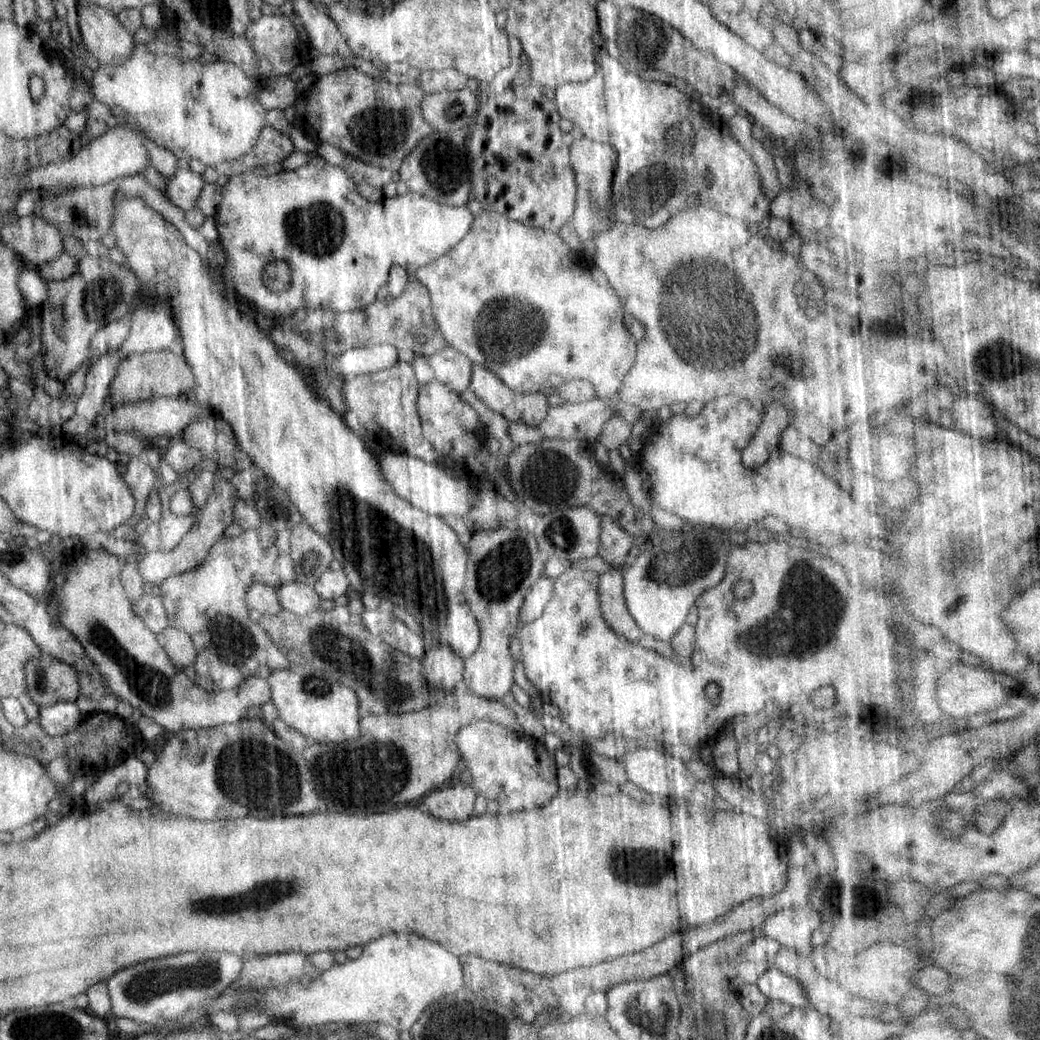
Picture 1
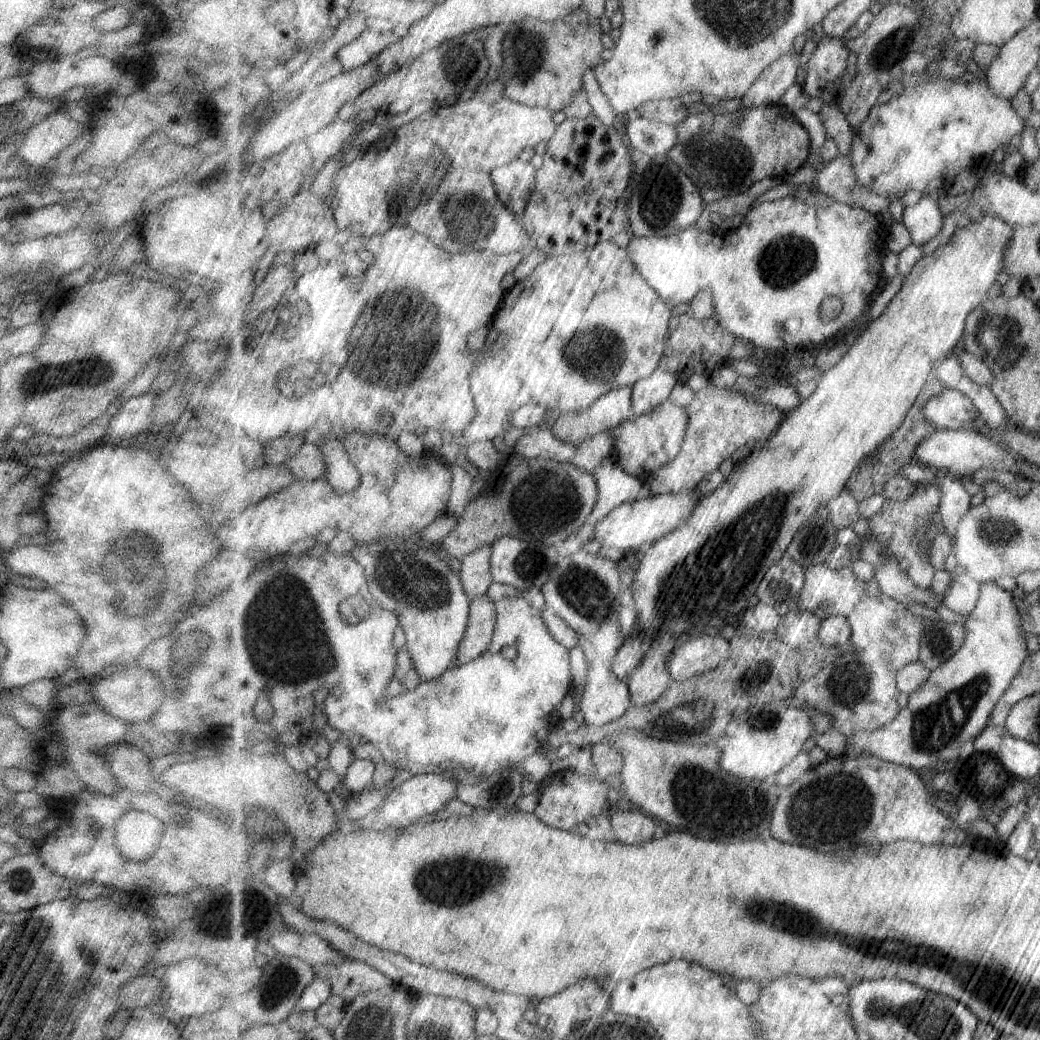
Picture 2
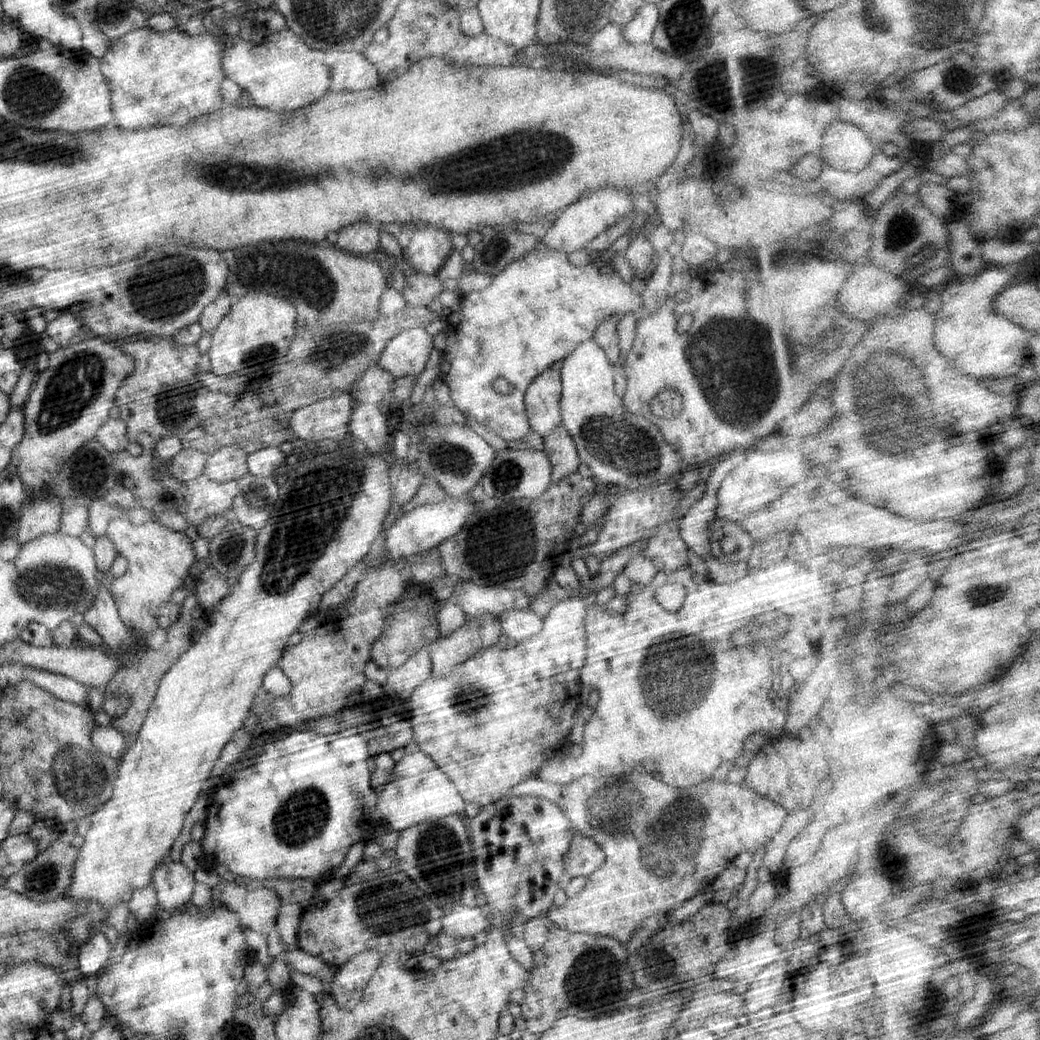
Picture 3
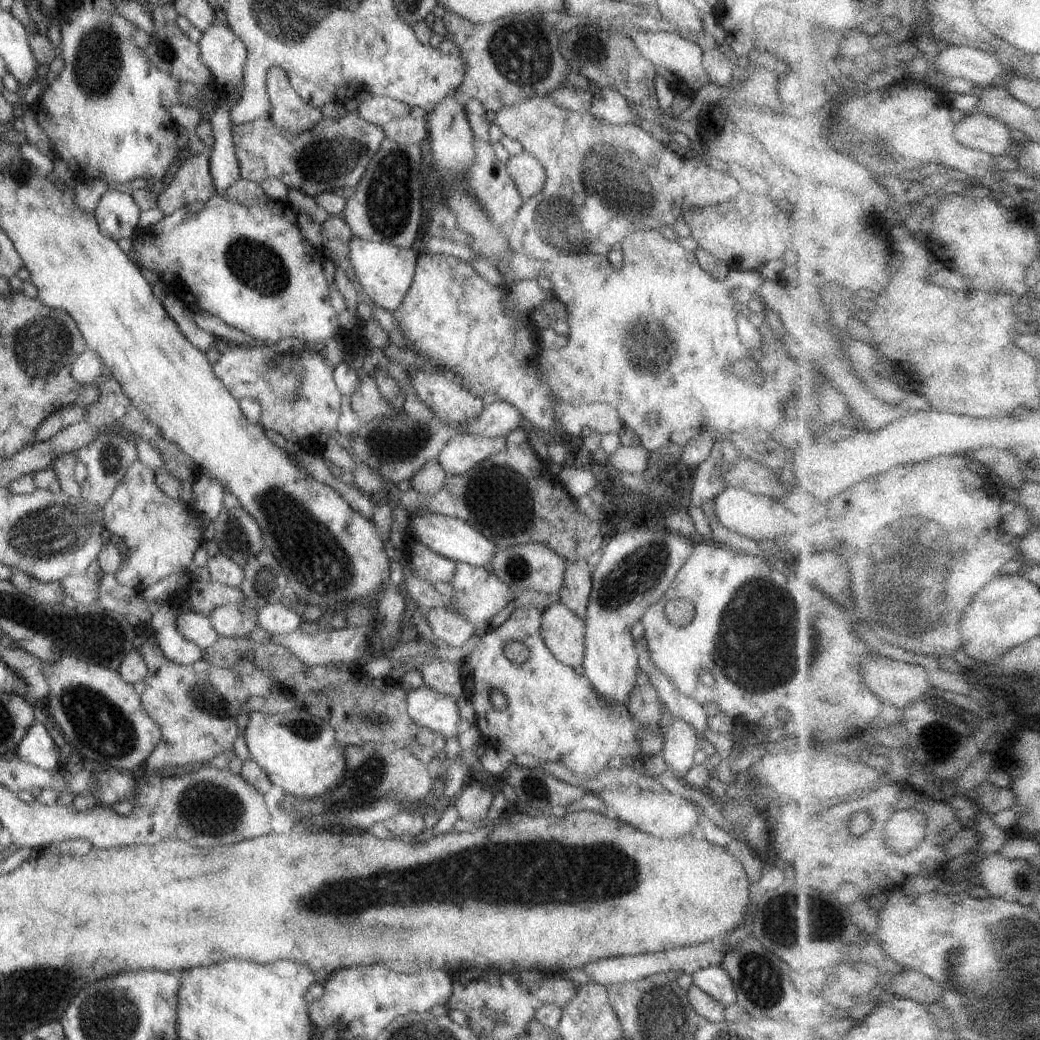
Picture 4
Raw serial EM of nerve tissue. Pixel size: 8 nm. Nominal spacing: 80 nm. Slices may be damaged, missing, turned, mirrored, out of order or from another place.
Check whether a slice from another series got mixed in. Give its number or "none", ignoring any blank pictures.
none

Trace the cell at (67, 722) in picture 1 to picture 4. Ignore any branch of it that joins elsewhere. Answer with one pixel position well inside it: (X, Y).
(36, 749)

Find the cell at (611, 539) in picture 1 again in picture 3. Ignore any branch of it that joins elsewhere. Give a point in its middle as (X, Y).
(557, 446)

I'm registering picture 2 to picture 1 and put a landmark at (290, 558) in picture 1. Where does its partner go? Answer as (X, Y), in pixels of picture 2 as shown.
(804, 591)

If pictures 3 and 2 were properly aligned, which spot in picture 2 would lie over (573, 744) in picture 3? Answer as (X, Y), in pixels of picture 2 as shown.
(504, 290)

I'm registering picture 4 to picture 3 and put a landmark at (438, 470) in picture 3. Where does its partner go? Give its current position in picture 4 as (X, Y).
(446, 583)

